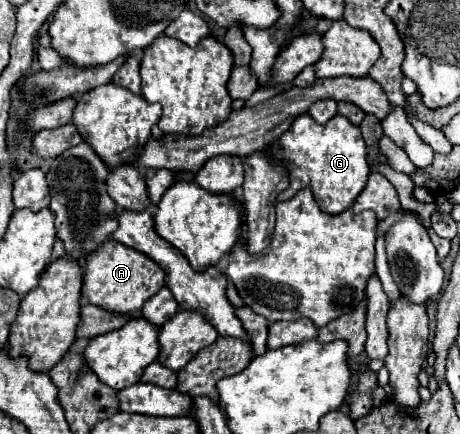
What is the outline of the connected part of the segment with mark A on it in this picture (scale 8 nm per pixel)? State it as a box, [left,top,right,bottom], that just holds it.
[82,240,164,314]

